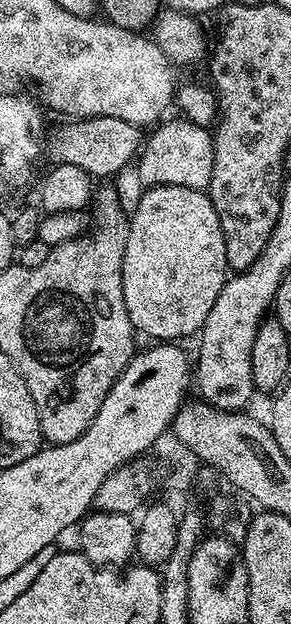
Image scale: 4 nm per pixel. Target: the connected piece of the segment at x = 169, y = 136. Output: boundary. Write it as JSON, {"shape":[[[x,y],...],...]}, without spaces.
{"shape":[[[174,118],[160,122],[150,132],[152,135],[146,136],[137,156],[137,167],[139,163],[139,179],[143,182],[142,186],[148,188],[161,185],[181,185],[182,187],[205,189],[213,173],[212,132],[208,128],[197,126],[196,123],[190,123],[188,119]]]}

